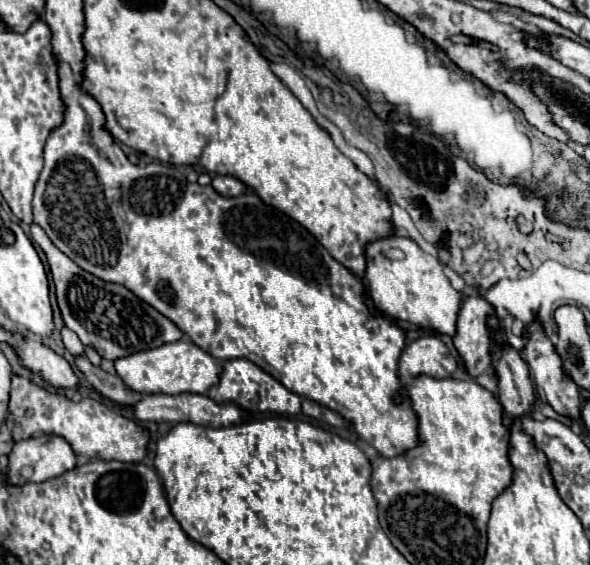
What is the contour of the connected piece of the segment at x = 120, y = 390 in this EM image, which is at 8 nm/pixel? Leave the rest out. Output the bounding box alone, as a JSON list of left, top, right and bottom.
[74,355,142,405]

